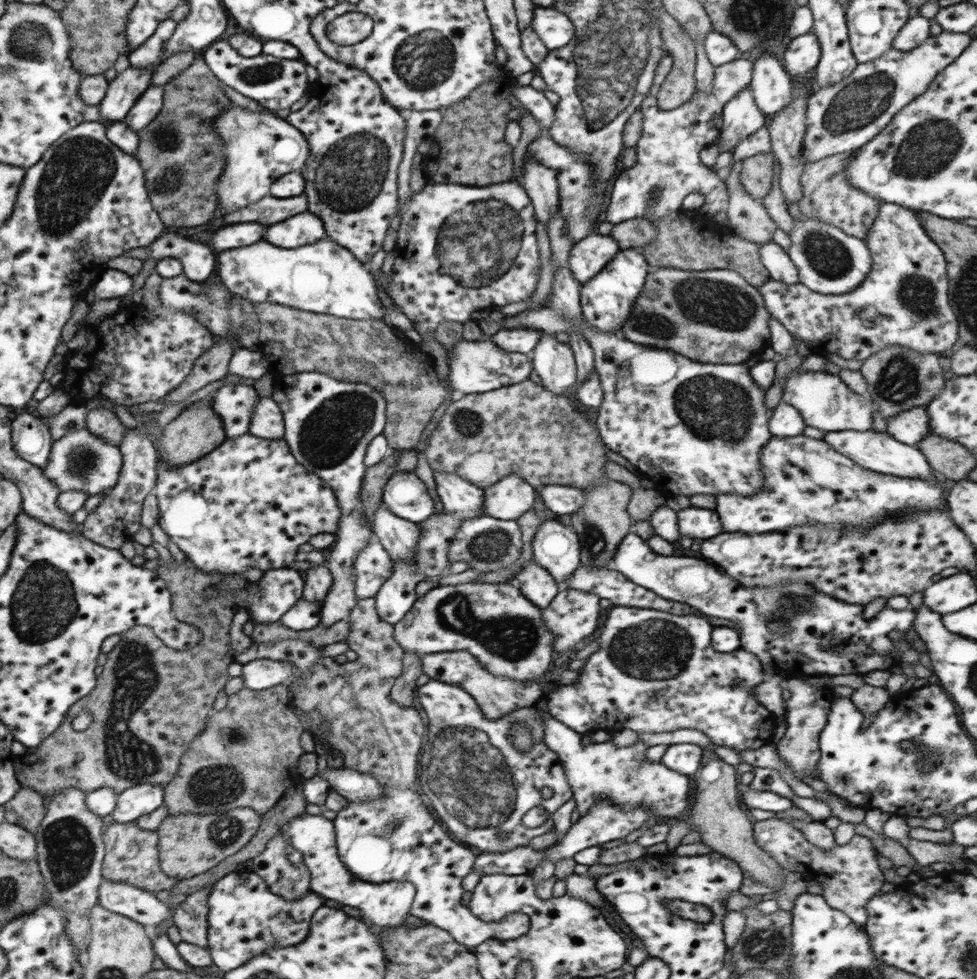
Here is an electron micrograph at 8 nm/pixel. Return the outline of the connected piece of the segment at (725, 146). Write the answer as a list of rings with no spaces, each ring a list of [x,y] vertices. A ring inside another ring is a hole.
[[[745,88],[723,106],[723,127],[719,134],[719,150],[731,152],[741,138],[746,138],[768,123],[754,102],[751,89]]]

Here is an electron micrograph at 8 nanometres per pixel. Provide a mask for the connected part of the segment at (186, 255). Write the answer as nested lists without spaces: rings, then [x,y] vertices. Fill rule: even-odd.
[[[164,232],[153,244],[148,246],[149,258],[175,258],[183,266],[183,273],[192,282],[206,282],[216,266],[214,254],[206,244],[198,244],[182,238],[180,234]]]

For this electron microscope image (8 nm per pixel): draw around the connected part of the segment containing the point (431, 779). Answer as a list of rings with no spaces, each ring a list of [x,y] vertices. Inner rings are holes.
[[[431,680],[427,684],[424,684],[424,686],[418,687],[416,698],[419,700],[421,711],[428,716],[429,723],[427,729],[428,740],[426,740],[426,745],[424,748],[422,748],[422,752],[424,753],[422,754],[422,764],[419,768],[420,784],[422,786],[422,790],[424,790],[423,793],[431,799],[432,805],[438,813],[438,818],[442,820],[441,823],[448,827],[448,833],[454,834],[456,838],[459,838],[459,840],[462,843],[465,843],[468,847],[476,846],[476,848],[481,850],[483,853],[494,853],[508,852],[509,850],[514,850],[518,846],[527,846],[532,838],[542,836],[542,834],[546,834],[547,832],[553,830],[554,821],[551,814],[554,814],[554,812],[558,811],[565,802],[572,799],[573,792],[570,789],[569,783],[567,782],[560,756],[553,750],[550,750],[544,743],[544,719],[542,719],[542,715],[540,715],[537,708],[525,707],[512,711],[512,713],[508,713],[496,721],[490,721],[484,717],[482,709],[478,707],[478,703],[476,703],[473,696],[470,696],[470,694],[466,693],[466,691],[462,690],[462,688],[454,687],[436,680]],[[514,723],[520,723],[520,725],[527,726],[527,729],[531,732],[531,736],[534,738],[534,744],[527,751],[519,751],[513,745],[513,740],[511,739],[509,732],[511,732],[511,727],[514,725]],[[544,787],[552,790],[553,794],[550,798],[543,798],[540,794],[542,788]],[[500,831],[508,832],[508,838],[500,839],[498,837],[498,832]]]

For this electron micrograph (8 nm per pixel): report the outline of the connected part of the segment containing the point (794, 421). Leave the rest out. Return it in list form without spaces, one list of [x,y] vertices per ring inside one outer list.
[[[779,403],[770,415],[769,431],[773,437],[792,438],[802,436],[805,427],[802,415],[791,404]]]

